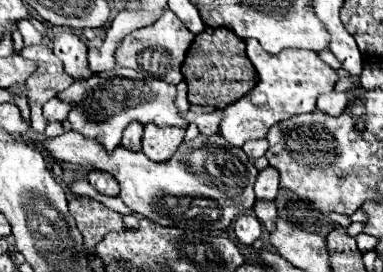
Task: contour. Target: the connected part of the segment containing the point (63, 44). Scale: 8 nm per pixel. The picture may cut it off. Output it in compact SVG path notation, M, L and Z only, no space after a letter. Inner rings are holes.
M60 31L52 41L54 55L64 63L64 69L74 79L88 79L92 69L88 67L88 47L74 31Z

